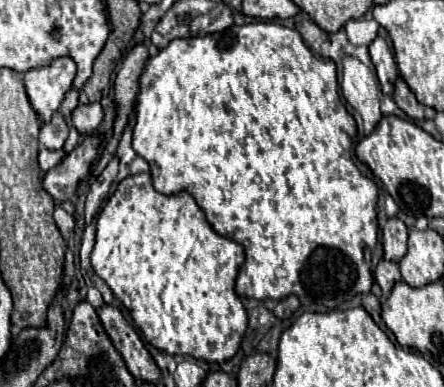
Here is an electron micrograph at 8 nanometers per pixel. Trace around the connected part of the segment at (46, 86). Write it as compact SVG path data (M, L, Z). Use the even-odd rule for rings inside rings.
M58 58L46 68L28 70L24 74L24 86L30 106L42 122L50 122L52 114L60 108L64 94L72 88L76 76L76 64L70 58Z

